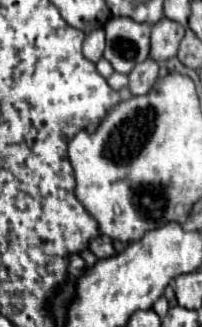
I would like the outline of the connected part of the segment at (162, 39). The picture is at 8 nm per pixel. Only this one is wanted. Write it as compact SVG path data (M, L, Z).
M162 18L160 22L156 22L152 26L152 42L150 42L150 56L154 62L166 62L170 58L176 56L178 52L178 44L184 36L184 26L174 22L174 20L168 20L168 18Z

